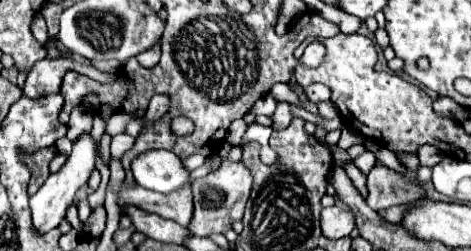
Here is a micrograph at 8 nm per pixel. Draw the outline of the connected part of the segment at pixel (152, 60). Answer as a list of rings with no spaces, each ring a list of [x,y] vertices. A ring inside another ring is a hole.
[[[156,45],[156,47],[152,47],[150,51],[144,51],[144,53],[140,53],[138,57],[138,63],[142,65],[142,67],[146,67],[146,69],[152,69],[158,61],[160,61],[160,45]]]

